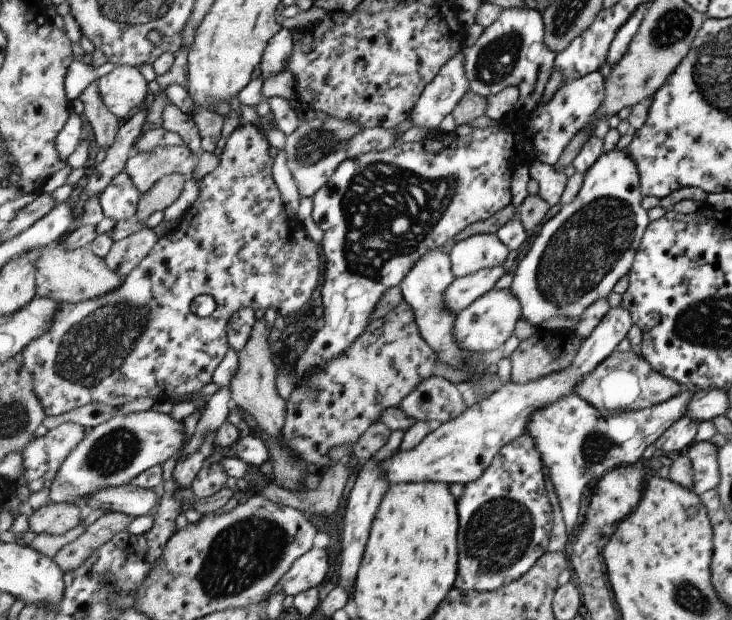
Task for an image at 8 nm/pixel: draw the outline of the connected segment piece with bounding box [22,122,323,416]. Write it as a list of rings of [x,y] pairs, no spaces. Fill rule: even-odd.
[[[242,122],[240,126],[232,130],[227,137],[223,152],[219,156],[219,165],[199,182],[201,192],[199,192],[197,202],[179,218],[180,222],[174,228],[157,241],[150,255],[129,276],[125,277],[125,284],[121,286],[121,290],[113,290],[113,294],[105,294],[101,298],[79,302],[79,304],[63,302],[59,312],[55,314],[55,320],[53,320],[49,334],[33,340],[23,350],[23,363],[35,378],[33,386],[35,386],[35,392],[43,403],[43,408],[46,408],[47,416],[59,416],[93,403],[111,406],[118,411],[128,402],[149,396],[157,401],[166,400],[173,403],[178,403],[179,400],[185,400],[187,396],[191,396],[191,399],[197,402],[196,404],[203,404],[203,407],[205,407],[206,398],[203,398],[202,390],[207,384],[213,382],[213,374],[215,374],[217,366],[225,360],[227,352],[232,348],[228,339],[228,325],[240,310],[245,308],[253,308],[253,310],[277,308],[280,316],[288,317],[291,314],[301,312],[309,304],[309,300],[313,298],[313,294],[315,294],[315,290],[321,282],[322,249],[319,244],[311,240],[305,229],[287,214],[287,206],[285,206],[283,196],[279,192],[279,186],[273,178],[275,158],[269,152],[270,145],[267,136],[262,135],[253,123]],[[201,294],[209,294],[216,301],[216,309],[208,317],[199,317],[191,312],[191,302]]]

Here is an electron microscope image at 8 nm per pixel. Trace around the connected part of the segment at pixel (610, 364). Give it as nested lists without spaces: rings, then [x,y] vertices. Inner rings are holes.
[[[615,350],[607,360],[603,360],[589,376],[585,376],[577,384],[576,393],[609,416],[611,412],[635,412],[657,406],[681,394],[683,390],[686,390],[683,385],[655,370],[643,355],[632,350]]]

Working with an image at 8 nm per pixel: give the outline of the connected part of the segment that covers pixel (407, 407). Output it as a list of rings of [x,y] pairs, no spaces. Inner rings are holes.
[[[441,376],[421,382],[421,386],[417,386],[417,390],[409,394],[400,406],[416,421],[438,420],[441,423],[461,416],[467,407],[456,383]]]

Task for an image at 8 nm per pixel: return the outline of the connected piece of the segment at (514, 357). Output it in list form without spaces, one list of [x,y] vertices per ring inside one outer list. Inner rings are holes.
[[[537,329],[530,337],[520,340],[518,346],[508,356],[511,360],[512,381],[517,384],[527,384],[573,366],[573,360],[577,358],[586,340],[587,338],[579,338],[573,330],[541,331]]]

